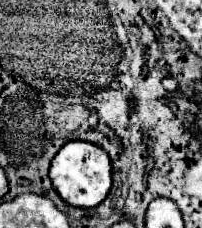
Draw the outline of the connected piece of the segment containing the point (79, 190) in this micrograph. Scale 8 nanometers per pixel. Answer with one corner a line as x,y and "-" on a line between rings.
77,140
67,142
53,158
49,178
53,182
53,188
67,204
79,208
95,208
105,200
111,188
111,162
107,152
95,144
77,142

